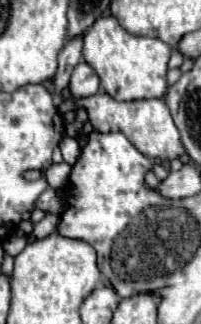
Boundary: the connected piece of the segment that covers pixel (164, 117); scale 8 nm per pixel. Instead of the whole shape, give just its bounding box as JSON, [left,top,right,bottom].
[59,93,185,161]

